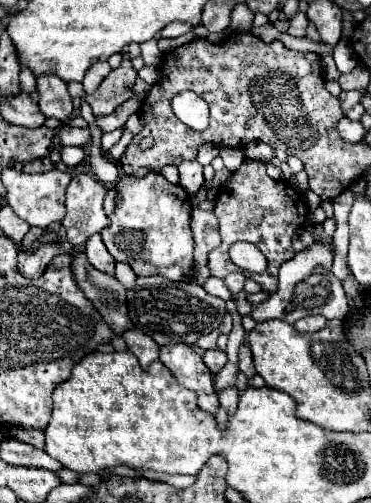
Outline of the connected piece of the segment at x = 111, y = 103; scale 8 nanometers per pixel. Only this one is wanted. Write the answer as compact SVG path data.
M128 57L120 63L118 69L112 69L110 75L102 81L102 85L96 89L96 93L90 97L90 107L96 117L112 115L118 105L128 101L132 93L132 85L136 81L138 73L132 69L132 63Z

